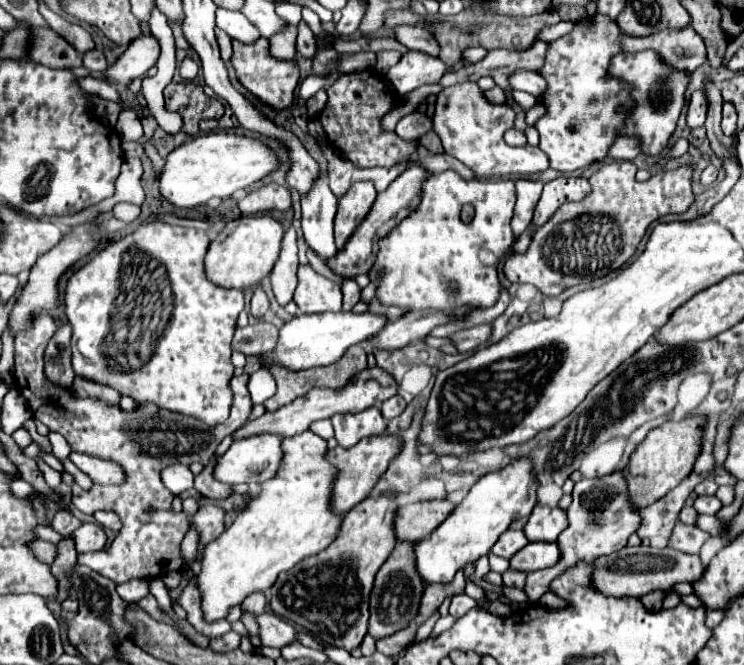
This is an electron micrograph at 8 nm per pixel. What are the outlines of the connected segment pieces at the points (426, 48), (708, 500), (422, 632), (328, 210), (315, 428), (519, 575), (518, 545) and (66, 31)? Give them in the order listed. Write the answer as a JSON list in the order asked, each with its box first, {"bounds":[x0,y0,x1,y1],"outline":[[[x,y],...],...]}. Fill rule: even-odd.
[{"bounds":[394,25,438,55],"outline":[[[398,25],[398,27],[394,27],[394,37],[396,37],[396,41],[400,41],[402,45],[406,45],[412,51],[438,55],[438,41],[422,27]]]},{"bounds":[694,497,722,515],"outline":[[[698,497],[694,501],[694,509],[702,515],[716,515],[716,511],[722,507],[722,503],[718,501],[718,497]]]},{"bounds":[411,611,440,644],"outline":[[[434,611],[434,613],[432,613],[432,615],[430,615],[430,617],[428,617],[428,619],[426,619],[426,621],[424,621],[420,627],[418,627],[418,631],[416,631],[416,637],[412,639],[411,644],[418,643],[418,641],[426,639],[426,637],[430,635],[430,631],[434,629],[434,623],[436,623],[438,619],[440,619],[440,613],[438,613],[438,611]]]},{"bounds":[302,177,338,261],"outline":[[[324,177],[314,183],[314,189],[306,199],[302,199],[302,231],[308,247],[328,261],[338,253],[334,245],[334,231],[332,231],[332,221],[336,215],[336,205],[338,199],[330,191],[328,183]]]},{"bounds":[310,419,334,439],"outline":[[[322,419],[322,421],[314,421],[312,425],[310,425],[310,431],[312,433],[316,433],[318,437],[322,437],[322,439],[330,439],[330,437],[334,437],[334,433],[332,433],[332,423],[328,421],[328,419]]]},{"bounds":[504,569,526,587],"outline":[[[508,569],[504,575],[504,585],[508,585],[508,587],[524,587],[524,583],[526,583],[526,573],[524,571],[514,571],[514,569]]]},{"bounds":[492,529,528,559],"outline":[[[508,529],[498,541],[496,541],[496,545],[492,547],[492,553],[494,555],[498,555],[498,557],[504,557],[504,559],[510,559],[510,557],[514,557],[522,547],[526,547],[528,545],[528,539],[526,539],[526,535],[522,533],[522,531],[512,531],[512,529]]]},{"bounds":[40,1,94,53],"outline":[[[40,1],[40,13],[44,15],[44,19],[50,23],[50,27],[52,27],[58,35],[62,35],[70,45],[76,47],[78,53],[86,53],[86,51],[92,51],[92,49],[94,49],[92,35],[90,35],[90,31],[86,31],[82,25],[72,23],[72,21],[66,21],[64,17],[52,13],[42,1]]]}]

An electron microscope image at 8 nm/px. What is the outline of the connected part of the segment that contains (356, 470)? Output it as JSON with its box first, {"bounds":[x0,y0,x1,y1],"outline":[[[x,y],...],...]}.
{"bounds":[328,433,402,511],"outline":[[[380,433],[374,437],[364,437],[360,439],[354,447],[344,449],[344,447],[336,447],[332,451],[328,451],[328,461],[334,463],[334,467],[340,469],[336,485],[334,485],[334,511],[350,511],[356,503],[360,503],[362,499],[366,499],[370,495],[370,491],[374,489],[374,485],[378,483],[378,479],[384,475],[384,471],[388,469],[390,461],[402,451],[402,437],[400,435],[390,435],[390,433]]]}

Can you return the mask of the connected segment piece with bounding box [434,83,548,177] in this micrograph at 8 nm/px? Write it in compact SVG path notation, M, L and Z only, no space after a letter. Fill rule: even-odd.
M460 83L446 87L438 93L434 129L442 139L444 151L466 167L470 167L478 177L506 177L506 175L532 175L548 169L546 154L538 146L527 148L510 147L504 143L502 135L512 129L514 111L508 105L492 105L484 99L482 89L476 83Z

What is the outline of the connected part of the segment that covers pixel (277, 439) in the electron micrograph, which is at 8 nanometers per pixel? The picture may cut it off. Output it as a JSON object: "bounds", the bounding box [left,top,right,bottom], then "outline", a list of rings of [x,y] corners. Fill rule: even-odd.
{"bounds":[214,433,282,483],"outline":[[[260,433],[260,435],[250,435],[244,439],[236,439],[232,447],[218,457],[214,477],[222,483],[264,483],[272,477],[276,477],[280,463],[282,463],[282,435],[272,435],[272,433]]]}

